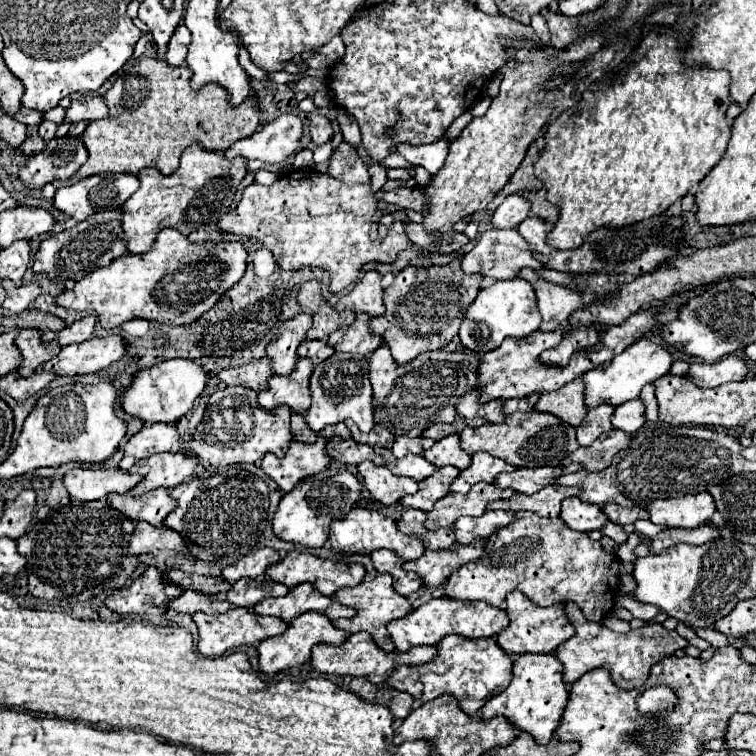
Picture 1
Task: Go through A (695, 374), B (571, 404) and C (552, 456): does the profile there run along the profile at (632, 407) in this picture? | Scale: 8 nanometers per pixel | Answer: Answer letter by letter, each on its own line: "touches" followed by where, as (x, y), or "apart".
A: apart
B: apart
C: apart

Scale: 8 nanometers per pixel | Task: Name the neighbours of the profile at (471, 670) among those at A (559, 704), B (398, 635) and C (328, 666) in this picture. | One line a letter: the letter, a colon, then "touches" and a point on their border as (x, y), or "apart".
A: touches (503, 690)
B: touches (465, 638)
C: touches (412, 665)

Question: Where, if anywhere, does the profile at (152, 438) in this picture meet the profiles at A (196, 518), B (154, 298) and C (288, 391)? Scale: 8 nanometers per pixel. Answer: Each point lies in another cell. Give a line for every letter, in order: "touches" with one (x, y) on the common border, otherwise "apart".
A: apart
B: apart
C: apart

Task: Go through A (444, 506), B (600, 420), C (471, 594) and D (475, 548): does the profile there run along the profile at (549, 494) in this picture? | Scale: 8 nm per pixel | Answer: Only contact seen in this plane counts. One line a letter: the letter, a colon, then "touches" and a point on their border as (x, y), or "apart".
A: touches (498, 499)
B: apart
C: touches (536, 513)
D: apart

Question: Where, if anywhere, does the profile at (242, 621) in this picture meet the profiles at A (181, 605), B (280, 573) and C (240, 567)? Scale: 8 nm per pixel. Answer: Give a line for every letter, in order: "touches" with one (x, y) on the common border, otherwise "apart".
A: touches (212, 614)
B: apart
C: apart

